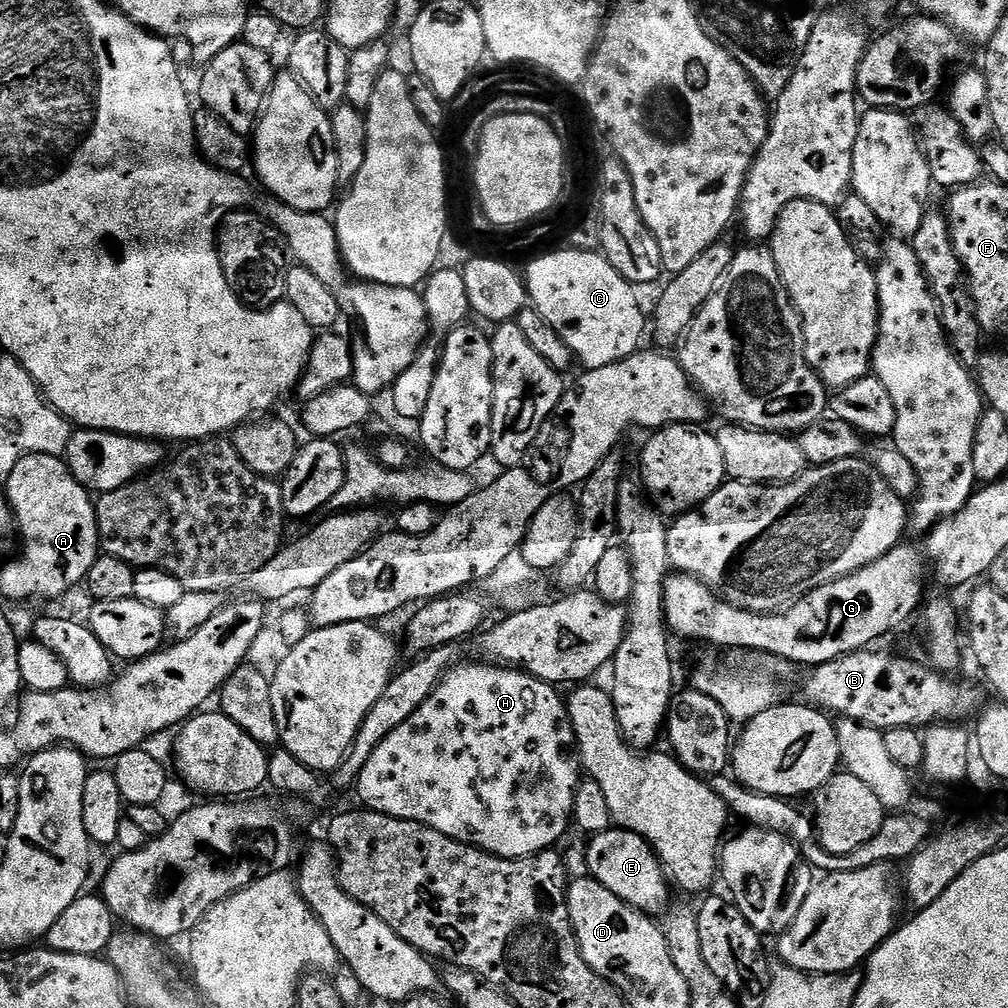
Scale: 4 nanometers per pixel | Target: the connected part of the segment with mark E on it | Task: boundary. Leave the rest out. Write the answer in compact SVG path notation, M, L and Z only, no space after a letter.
M613 826L591 837L587 842L588 853L585 854L584 860L588 863L587 875L591 879L606 886L610 894L622 898L622 902L646 916L656 918L669 911L670 880L665 873L664 865L656 857L656 851L647 840L643 840L630 830Z

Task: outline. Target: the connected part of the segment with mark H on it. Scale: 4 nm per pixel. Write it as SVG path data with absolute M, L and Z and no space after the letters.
M461 662L453 666L449 672L440 680L440 685L430 694L430 698L426 698L426 702L422 702L422 706L418 706L418 710L414 710L414 714L410 714L410 718L406 722L402 722L402 726L398 726L398 730L394 730L386 738L386 742L382 742L382 746L378 746L378 750L374 750L374 754L370 754L370 762L366 762L366 766L360 772L360 779L356 781L355 791L360 791L360 800L365 809L373 812L381 812L387 816L393 816L399 820L413 820L419 824L430 826L434 830L438 830L442 834L446 834L450 838L454 838L458 842L468 844L471 848L481 848L484 852L491 852L494 856L501 856L504 860L521 860L527 856L537 856L540 852L546 852L557 847L556 843L564 836L564 831L570 828L572 819L572 807L574 806L574 794L582 779L582 769L580 767L580 753L576 751L576 735L574 734L574 726L570 722L570 714L568 713L568 705L565 697L559 696L557 689L553 685L548 684L544 680L534 678L529 672L522 672L518 668L506 668L495 664L485 664L483 662L475 662L476 664L467 664Z

